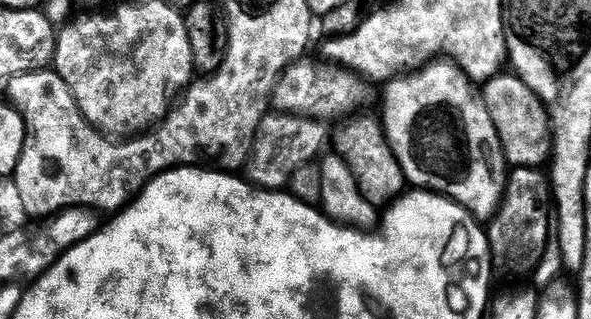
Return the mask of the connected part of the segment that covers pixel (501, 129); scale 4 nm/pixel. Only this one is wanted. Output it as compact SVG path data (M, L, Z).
M510 75L493 77L487 89L482 89L481 99L493 118L493 126L497 126L499 141L507 153L508 165L534 169L539 164L538 160L550 157L553 152L553 126L551 128L551 120L547 117L549 108L534 90L527 88L518 75Z

